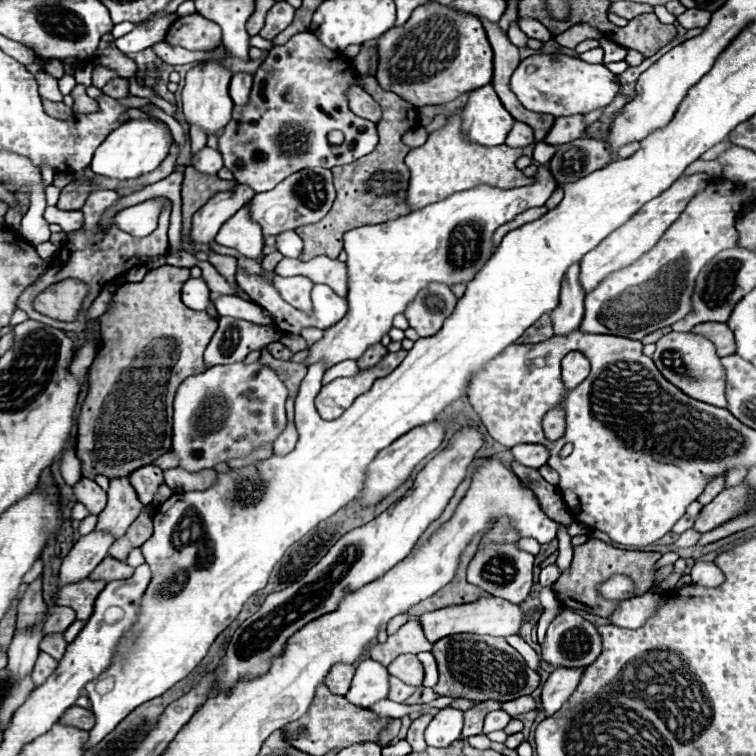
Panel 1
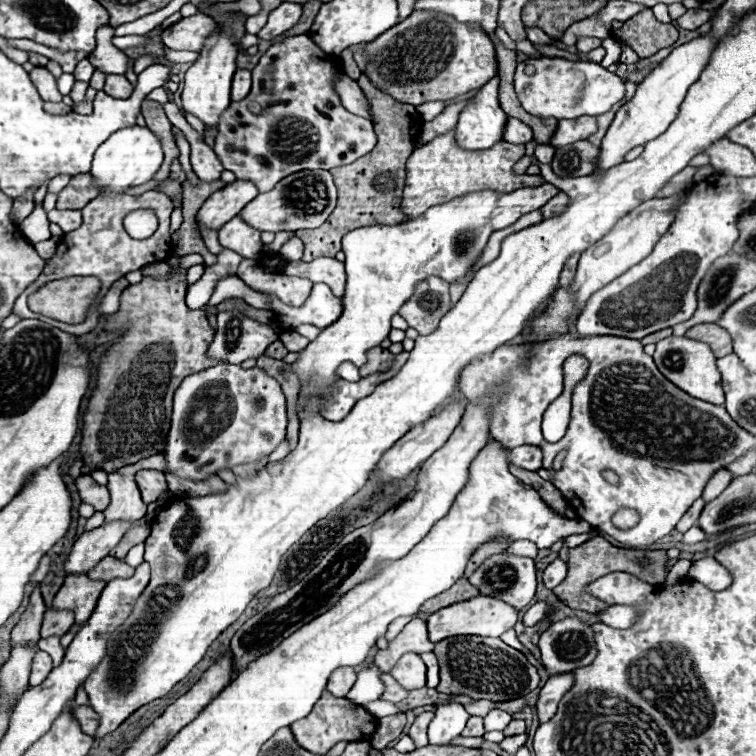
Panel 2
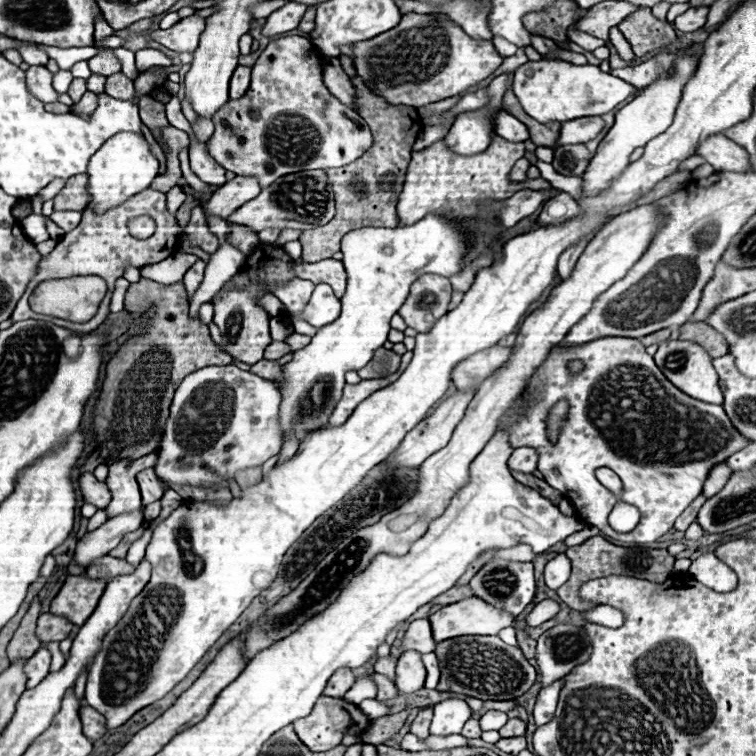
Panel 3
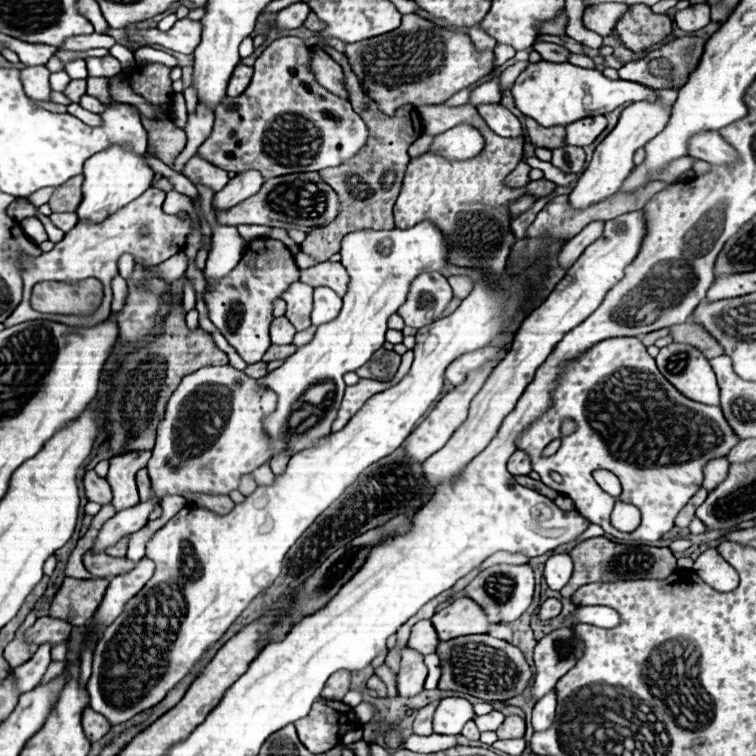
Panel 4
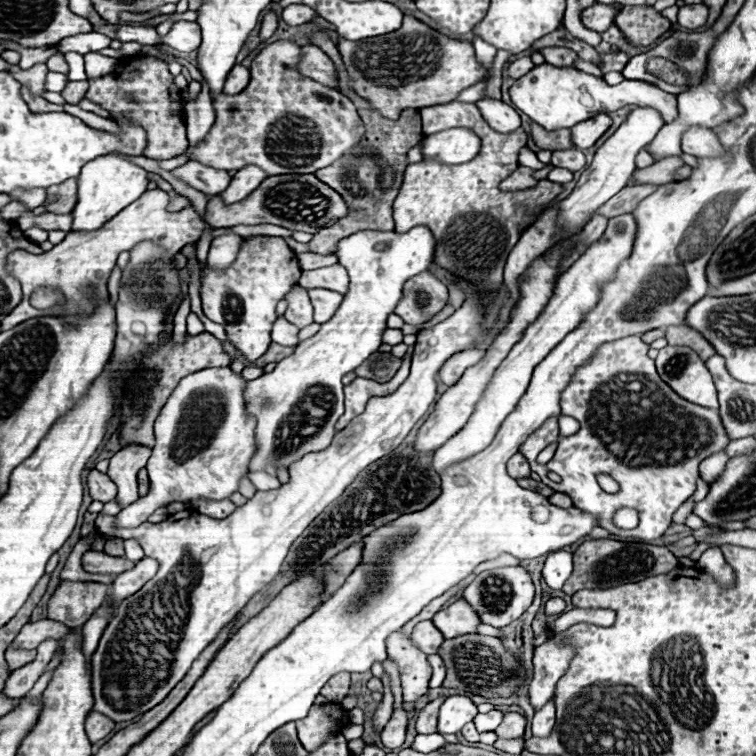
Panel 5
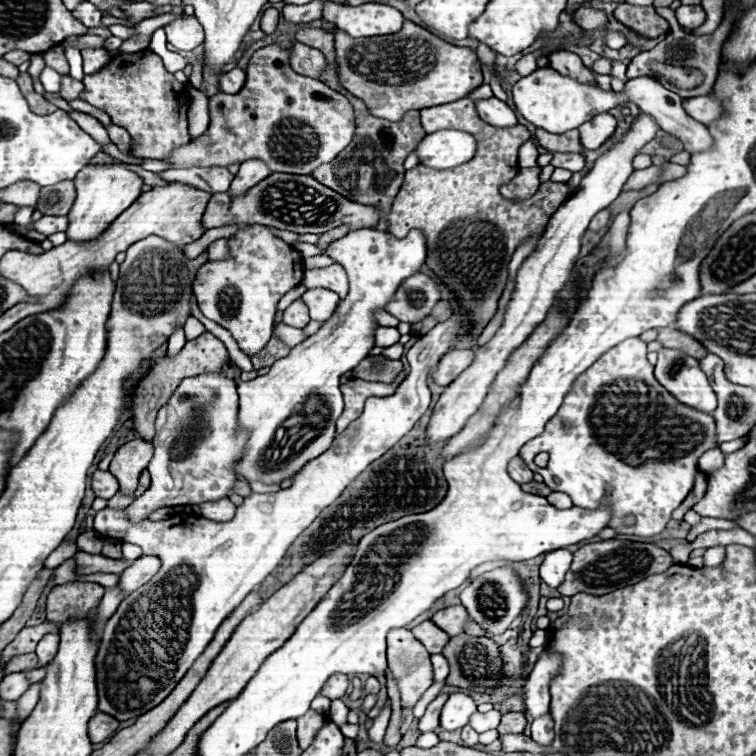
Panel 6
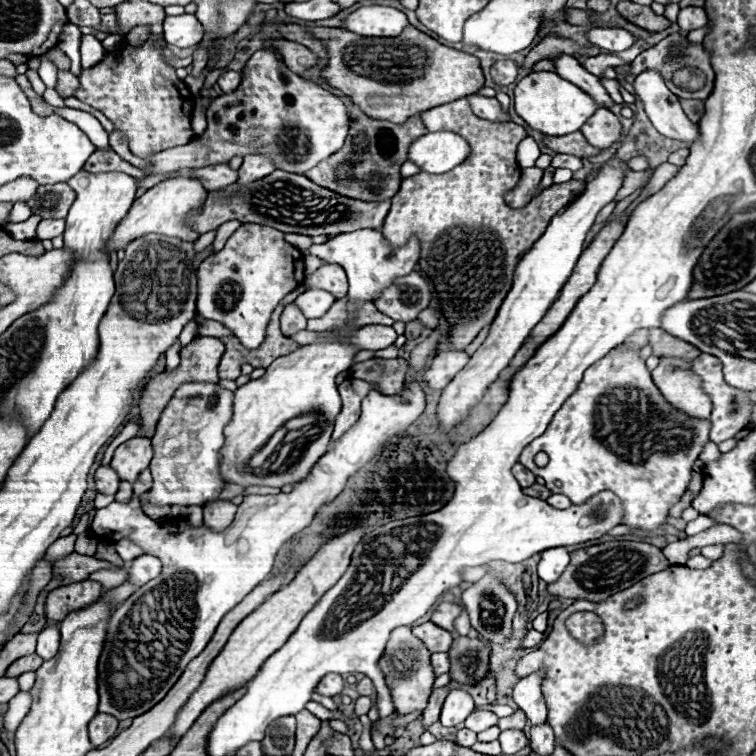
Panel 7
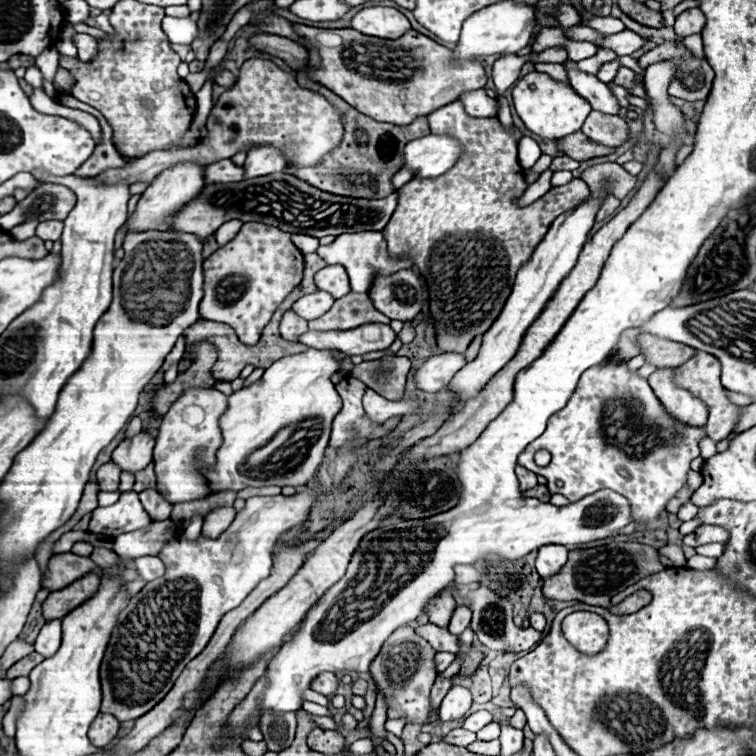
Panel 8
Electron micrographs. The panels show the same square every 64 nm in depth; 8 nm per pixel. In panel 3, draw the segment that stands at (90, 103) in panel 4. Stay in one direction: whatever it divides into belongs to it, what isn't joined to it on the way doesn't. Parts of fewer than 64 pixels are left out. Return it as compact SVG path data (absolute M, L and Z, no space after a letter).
M86 92L86 94L82 96L82 100L76 102L72 108L74 108L76 112L80 112L80 114L92 114L92 112L96 110L96 94L94 94L94 92Z

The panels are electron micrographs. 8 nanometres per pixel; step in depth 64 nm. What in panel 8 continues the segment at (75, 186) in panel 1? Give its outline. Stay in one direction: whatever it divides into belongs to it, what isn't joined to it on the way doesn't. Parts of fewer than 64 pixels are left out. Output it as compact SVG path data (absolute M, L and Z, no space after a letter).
M40 184L28 194L20 206L26 210L28 220L64 220L76 204L76 194L62 184Z

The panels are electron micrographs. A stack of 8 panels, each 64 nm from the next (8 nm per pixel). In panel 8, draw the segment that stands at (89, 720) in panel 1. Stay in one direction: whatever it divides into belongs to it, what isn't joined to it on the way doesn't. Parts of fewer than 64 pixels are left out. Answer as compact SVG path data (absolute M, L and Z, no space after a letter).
M98 714L88 730L90 742L98 748L110 744L110 740L114 740L116 734L118 734L118 720L110 714Z

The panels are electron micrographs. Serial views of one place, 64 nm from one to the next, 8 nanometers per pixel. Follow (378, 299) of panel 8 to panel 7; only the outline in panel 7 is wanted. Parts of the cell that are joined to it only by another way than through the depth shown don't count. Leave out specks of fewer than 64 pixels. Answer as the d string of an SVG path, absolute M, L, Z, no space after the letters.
M412 272L408 276L394 280L394 284L382 294L376 306L380 312L394 320L412 322L418 318L422 310L428 308L432 296L434 296L432 284L418 272Z

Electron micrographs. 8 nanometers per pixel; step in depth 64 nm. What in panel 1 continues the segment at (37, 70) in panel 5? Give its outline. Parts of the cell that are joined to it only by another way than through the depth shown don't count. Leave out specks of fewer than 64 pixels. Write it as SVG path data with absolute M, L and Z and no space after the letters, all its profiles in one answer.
M40 72L40 74L36 74L36 80L38 80L38 86L40 86L40 96L42 98L50 98L52 102L62 102L64 96L58 90L58 80L56 78L52 78L46 72Z

